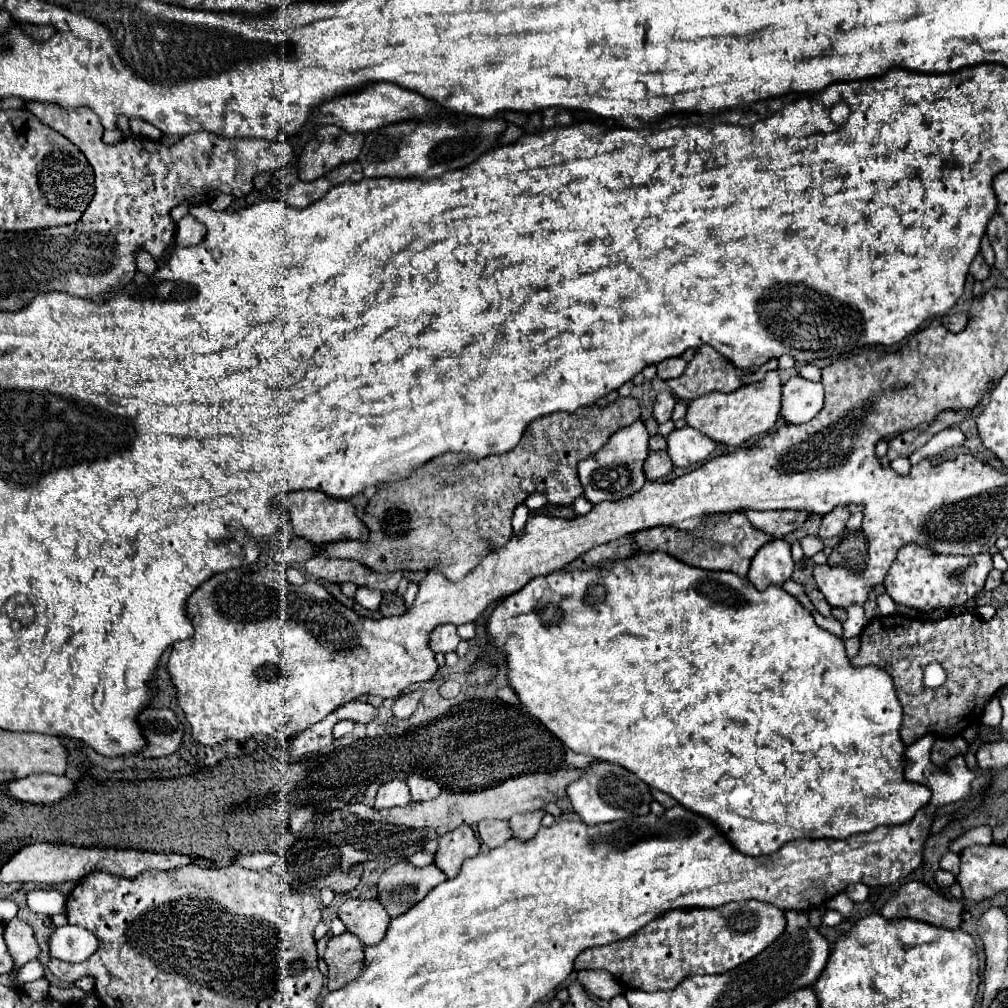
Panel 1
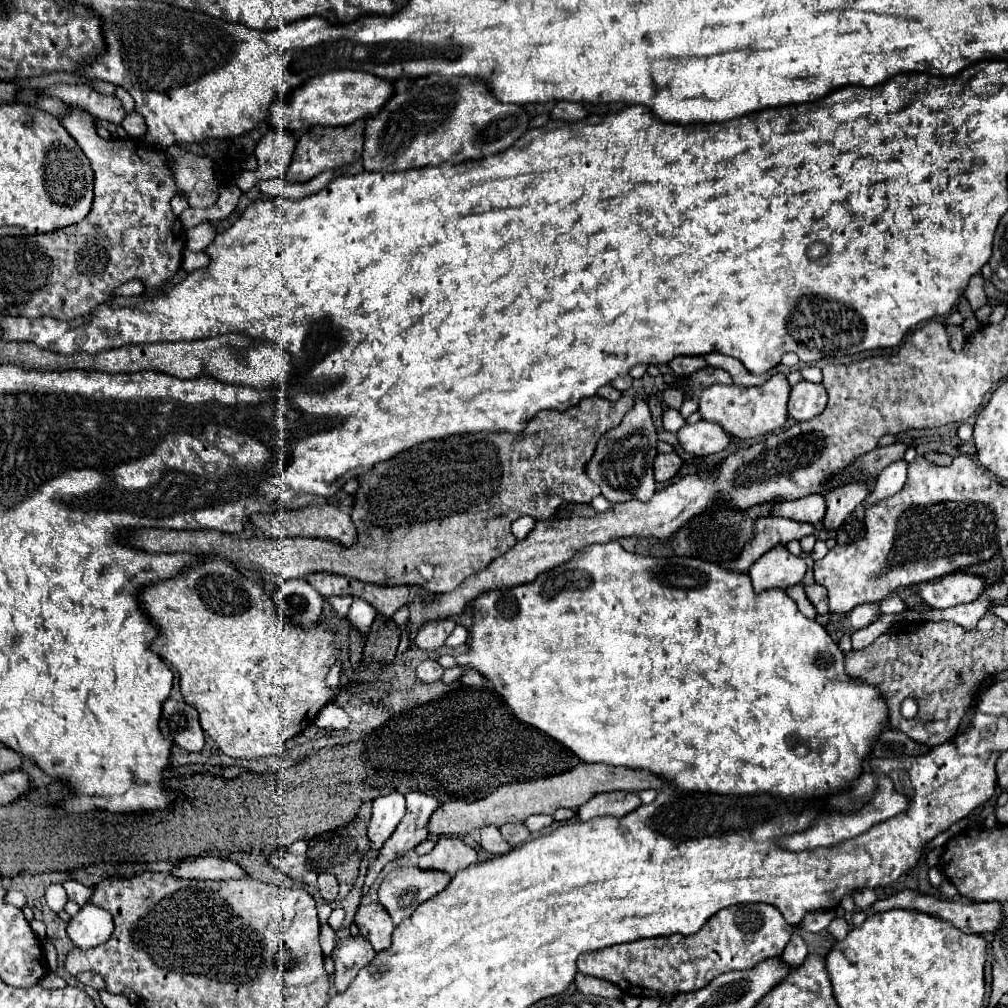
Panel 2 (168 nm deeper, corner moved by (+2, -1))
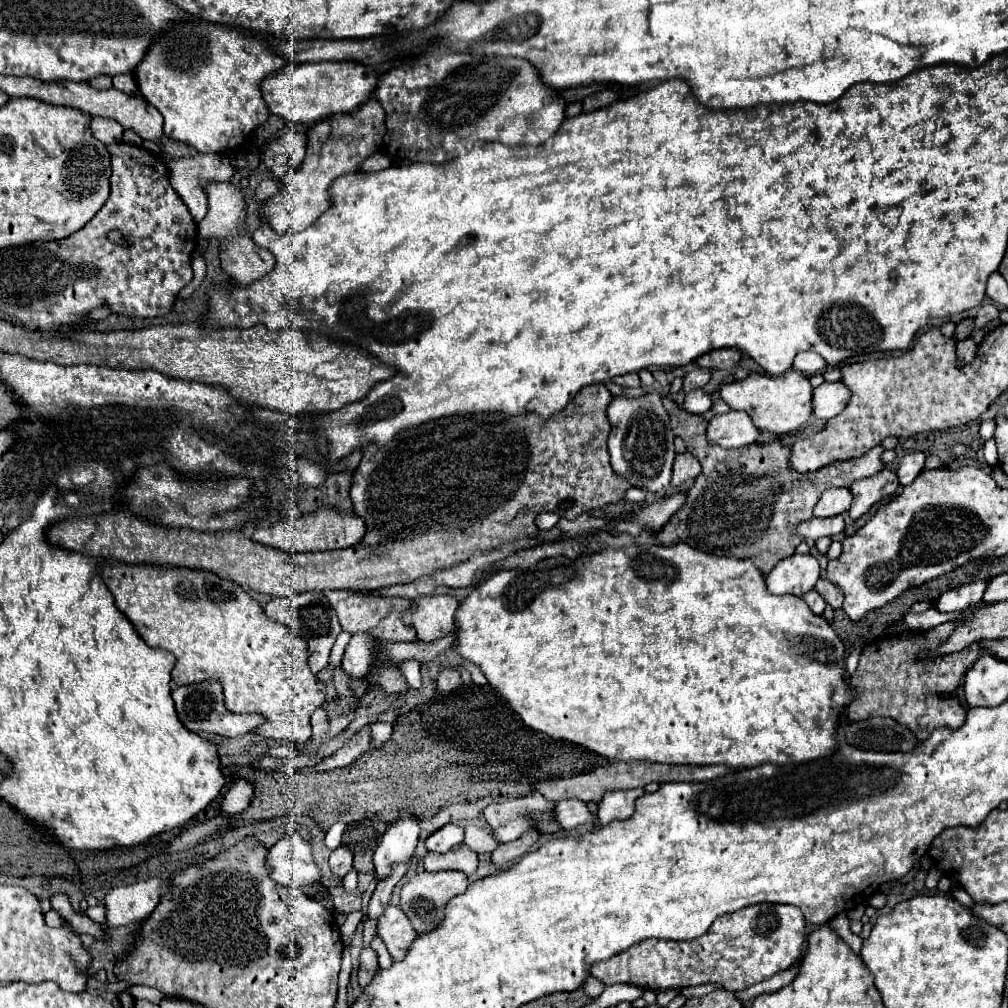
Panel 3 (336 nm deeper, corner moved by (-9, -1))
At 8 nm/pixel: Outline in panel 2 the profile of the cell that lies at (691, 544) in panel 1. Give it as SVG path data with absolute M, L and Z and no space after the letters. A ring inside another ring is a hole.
M759 517L753 525L753 537L751 541L741 549L741 553L735 557L735 561L725 563L725 569L747 573L749 567L769 549L777 545L785 545L793 539L801 539L805 535L813 535L815 527L797 523L797 521L785 521L779 517Z

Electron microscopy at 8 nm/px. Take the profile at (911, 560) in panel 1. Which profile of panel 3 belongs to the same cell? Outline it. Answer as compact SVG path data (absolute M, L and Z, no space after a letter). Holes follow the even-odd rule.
M974 581L956 589L950 589L942 593L936 601L936 609L942 613L952 613L952 611L964 611L972 605L978 605L982 601L986 589L986 581Z

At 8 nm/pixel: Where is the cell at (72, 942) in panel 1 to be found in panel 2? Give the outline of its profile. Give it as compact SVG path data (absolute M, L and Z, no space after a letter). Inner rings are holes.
M85 905L71 917L67 925L67 935L77 949L91 949L105 943L113 933L111 913L95 905Z

